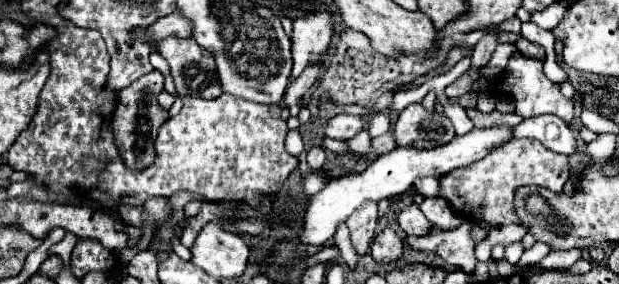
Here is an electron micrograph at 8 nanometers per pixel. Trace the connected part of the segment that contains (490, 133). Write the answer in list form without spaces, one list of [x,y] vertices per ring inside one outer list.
[[[492,126],[492,128],[474,128],[472,132],[464,134],[464,136],[456,136],[452,142],[440,146],[440,148],[432,148],[432,150],[420,150],[420,148],[396,148],[390,154],[378,156],[364,174],[350,174],[344,176],[340,180],[332,180],[326,184],[326,188],[322,188],[318,194],[312,196],[308,212],[304,216],[304,226],[300,230],[300,236],[288,242],[280,244],[280,250],[274,254],[274,258],[278,262],[290,262],[292,258],[296,258],[298,254],[304,254],[304,246],[322,246],[328,238],[334,236],[336,228],[340,222],[346,222],[346,218],[364,202],[364,200],[386,200],[388,196],[394,194],[402,194],[406,192],[412,182],[416,178],[424,178],[424,176],[432,176],[432,178],[440,178],[444,176],[444,172],[452,172],[454,168],[462,168],[462,166],[470,166],[478,160],[482,160],[490,150],[506,144],[508,140],[512,140],[514,130],[512,126]]]

